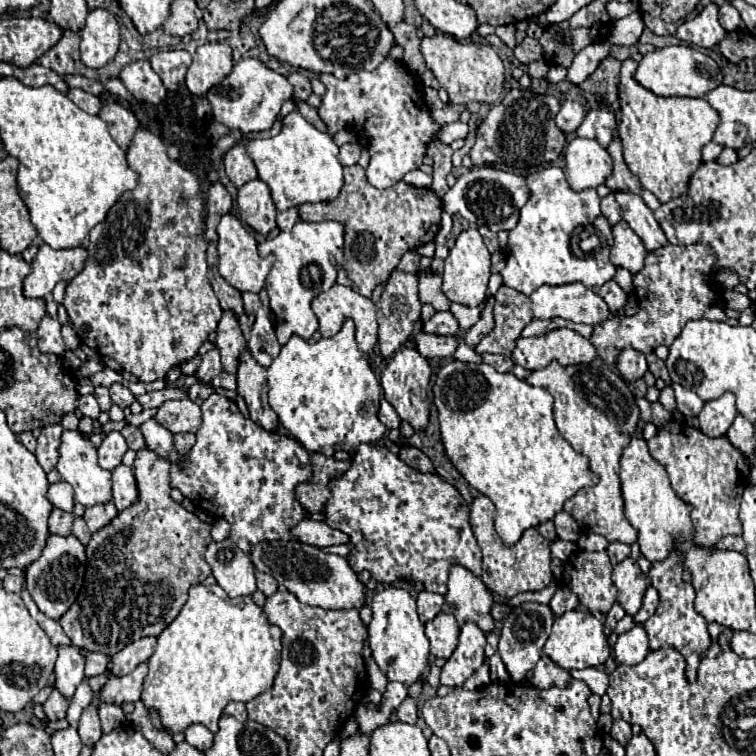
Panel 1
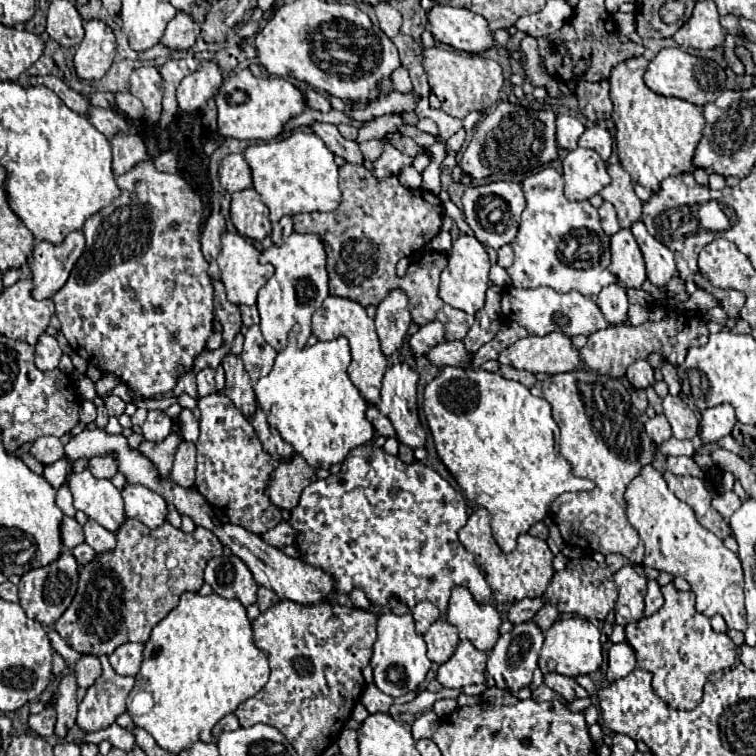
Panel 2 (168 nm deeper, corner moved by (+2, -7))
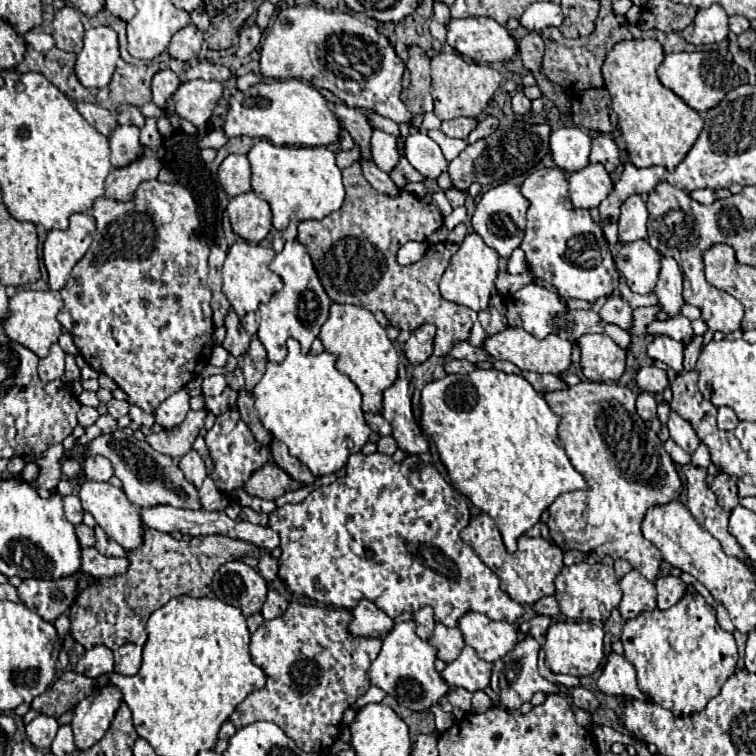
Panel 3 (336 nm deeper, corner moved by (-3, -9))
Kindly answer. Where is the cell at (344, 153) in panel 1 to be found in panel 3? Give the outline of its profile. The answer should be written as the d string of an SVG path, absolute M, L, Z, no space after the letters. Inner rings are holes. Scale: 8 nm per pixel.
M357 147L351 149L351 151L339 151L339 153L336 154L336 164L339 169L345 169L345 167L353 165L353 163L359 161L359 159L361 159L361 153L359 153Z

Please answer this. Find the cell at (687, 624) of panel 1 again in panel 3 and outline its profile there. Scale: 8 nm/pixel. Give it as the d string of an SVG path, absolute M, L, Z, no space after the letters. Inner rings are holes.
M685 593L667 611L645 611L623 625L625 657L637 669L637 683L643 695L675 715L703 711L721 685L735 673L739 653L735 637L717 625L715 609L699 595Z

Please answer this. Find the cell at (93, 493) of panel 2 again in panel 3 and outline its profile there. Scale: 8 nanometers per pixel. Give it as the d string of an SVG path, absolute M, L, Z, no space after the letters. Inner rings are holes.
M85 479L81 489L79 489L79 497L83 503L83 509L87 513L91 513L97 521L97 525L111 537L115 539L125 551L137 549L141 545L141 535L143 535L143 523L141 523L141 515L137 511L137 507L127 499L127 495L123 493L121 487L113 487L111 483L97 483L97 481L89 481Z

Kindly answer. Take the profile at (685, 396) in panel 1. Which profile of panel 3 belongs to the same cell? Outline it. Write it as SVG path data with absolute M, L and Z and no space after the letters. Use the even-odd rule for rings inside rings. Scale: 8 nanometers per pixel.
M671 411L669 413L669 421L667 421L667 427L669 427L669 433L671 433L671 439L683 447L685 451L693 453L697 447L699 447L699 437L695 433L695 429L691 427L691 423L687 423L677 411Z

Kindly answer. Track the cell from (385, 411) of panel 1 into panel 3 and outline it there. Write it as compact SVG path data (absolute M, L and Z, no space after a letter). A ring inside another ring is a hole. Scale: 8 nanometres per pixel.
M365 413L365 421L369 423L369 427L379 433L379 435L391 435L391 425L383 419L383 415L379 413Z

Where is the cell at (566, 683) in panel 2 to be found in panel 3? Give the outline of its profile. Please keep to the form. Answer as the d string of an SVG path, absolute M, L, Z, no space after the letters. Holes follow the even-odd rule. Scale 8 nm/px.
M573 687L571 697L573 697L573 705L581 707L585 711L593 711L599 707L599 701L595 699L595 695L591 691L587 691L585 687Z

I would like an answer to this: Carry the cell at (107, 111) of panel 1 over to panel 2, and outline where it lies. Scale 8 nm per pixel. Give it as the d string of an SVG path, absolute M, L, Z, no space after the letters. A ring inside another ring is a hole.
M118 133L110 143L112 143L112 171L116 177L130 171L134 165L142 161L150 161L146 145L138 135Z

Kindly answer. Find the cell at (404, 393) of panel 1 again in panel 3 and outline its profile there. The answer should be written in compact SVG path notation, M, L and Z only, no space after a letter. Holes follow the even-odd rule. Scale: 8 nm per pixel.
M397 379L385 393L383 393L383 417L393 427L393 437L405 453L419 455L429 451L429 441L423 435L419 423L415 421L411 409L413 389L407 379Z

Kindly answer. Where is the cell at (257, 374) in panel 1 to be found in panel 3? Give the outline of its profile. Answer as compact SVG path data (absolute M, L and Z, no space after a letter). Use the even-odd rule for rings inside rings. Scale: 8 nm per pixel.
M271 439L271 445L269 447L271 447L271 453L273 453L275 463L285 473L289 473L295 481L301 481L301 483L307 483L307 485L311 485L315 481L315 477L311 475L311 471L309 469L303 469L303 463L299 463L299 459L295 459L295 457L289 455L285 443L279 443L277 439Z

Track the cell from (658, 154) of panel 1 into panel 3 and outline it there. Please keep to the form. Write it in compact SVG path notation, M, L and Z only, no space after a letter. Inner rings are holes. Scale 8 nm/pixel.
M653 39L617 43L603 65L603 77L613 99L613 111L619 117L619 129L631 163L639 169L661 165L667 171L673 171L697 141L703 129L703 119L681 97L659 83L655 69L661 61L663 49Z

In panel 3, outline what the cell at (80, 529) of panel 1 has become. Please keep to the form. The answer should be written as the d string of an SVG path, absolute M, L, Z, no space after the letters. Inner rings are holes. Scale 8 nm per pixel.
M87 547L81 551L81 573L91 577L113 577L125 573L129 561L125 557L105 557L95 547Z

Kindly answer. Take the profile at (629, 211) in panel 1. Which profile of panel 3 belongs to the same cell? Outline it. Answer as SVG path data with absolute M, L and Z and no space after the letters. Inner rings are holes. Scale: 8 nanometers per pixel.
M661 257L661 271L655 293L659 297L659 305L671 317L679 315L679 309L685 303L681 297L681 283L683 283L683 273L677 261L673 257Z

